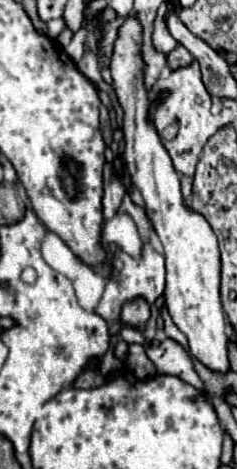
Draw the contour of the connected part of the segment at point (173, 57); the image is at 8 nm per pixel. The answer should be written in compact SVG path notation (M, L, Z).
M177 44L177 48L173 52L167 54L167 66L169 68L181 68L181 66L187 66L191 64L195 58L191 56L191 52L187 52L187 48L183 48L181 44Z

